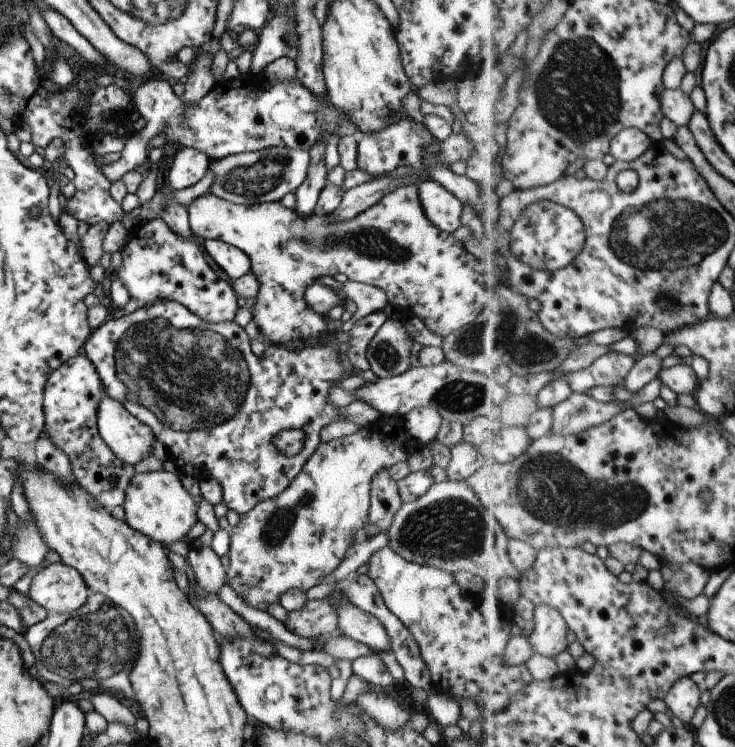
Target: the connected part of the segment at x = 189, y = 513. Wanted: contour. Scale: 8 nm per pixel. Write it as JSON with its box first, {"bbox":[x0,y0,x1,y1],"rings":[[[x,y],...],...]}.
{"bbox":[122,471,198,547],"rings":[[[167,471],[135,473],[122,504],[128,526],[166,547],[171,542],[182,541],[198,517],[197,502],[180,481],[178,474]]]}

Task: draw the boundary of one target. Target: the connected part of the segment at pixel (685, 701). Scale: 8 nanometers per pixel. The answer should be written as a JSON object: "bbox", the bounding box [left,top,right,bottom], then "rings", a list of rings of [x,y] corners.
{"bbox":[665,678,703,724],"rings":[[[684,678],[679,680],[676,686],[670,690],[665,702],[675,716],[680,717],[684,722],[692,724],[700,702],[702,702],[703,685],[697,678]]]}

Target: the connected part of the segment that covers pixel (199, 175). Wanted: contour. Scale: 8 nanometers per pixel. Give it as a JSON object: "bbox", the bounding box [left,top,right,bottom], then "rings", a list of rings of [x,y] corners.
{"bbox":[168,147,210,190],"rings":[[[192,147],[176,152],[174,160],[169,162],[168,182],[173,190],[190,188],[198,184],[208,170],[210,159],[204,152]]]}

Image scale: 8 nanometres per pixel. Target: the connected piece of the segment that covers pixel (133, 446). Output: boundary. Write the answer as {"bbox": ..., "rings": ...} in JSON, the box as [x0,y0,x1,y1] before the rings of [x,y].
{"bbox":[97,394,156,466],"rings":[[[106,394],[98,406],[97,428],[102,440],[122,462],[136,466],[152,456],[156,438],[151,428]]]}

